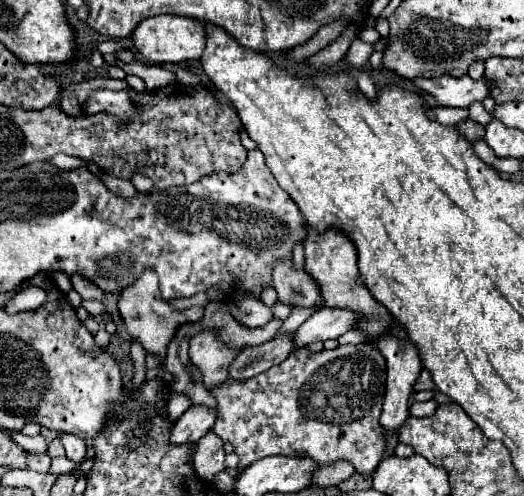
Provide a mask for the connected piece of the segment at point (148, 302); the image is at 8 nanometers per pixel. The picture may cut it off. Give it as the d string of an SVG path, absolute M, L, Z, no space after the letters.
M145 271L145 275L141 275L141 279L137 279L137 283L133 283L133 287L129 287L129 289L125 289L121 293L121 297L119 297L119 313L121 313L123 321L125 321L125 327L127 327L127 331L131 335L131 341L141 343L145 353L159 357L159 366L146 373L146 381L149 381L157 377L159 367L163 365L165 355L167 355L167 345L175 337L177 329L181 325L185 325L185 323L199 321L203 317L203 307L173 309L161 297L161 291L159 291L159 285L157 285L157 275L153 271Z

